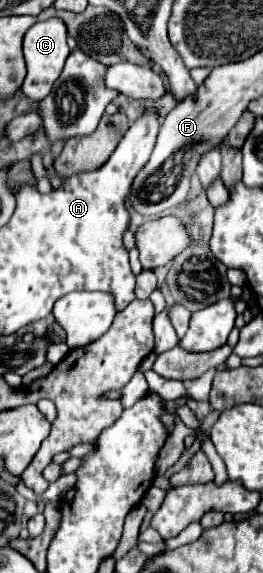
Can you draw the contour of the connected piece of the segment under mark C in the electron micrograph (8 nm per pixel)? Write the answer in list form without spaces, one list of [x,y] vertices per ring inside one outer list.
[[[51,17],[47,21],[39,21],[35,23],[23,39],[23,55],[27,61],[27,77],[23,81],[23,95],[35,103],[39,103],[41,99],[45,99],[51,93],[53,83],[57,81],[57,77],[61,75],[61,69],[65,65],[65,59],[69,57],[69,45],[67,45],[67,27],[63,23],[63,19],[59,17]]]

